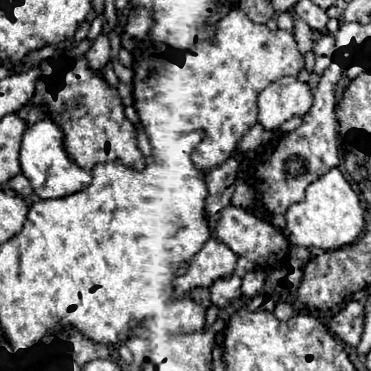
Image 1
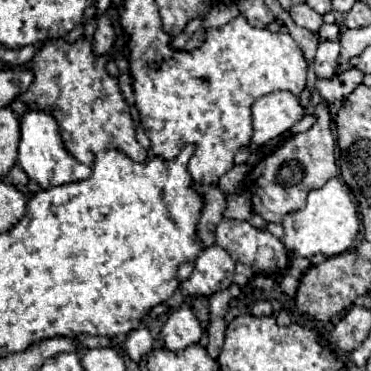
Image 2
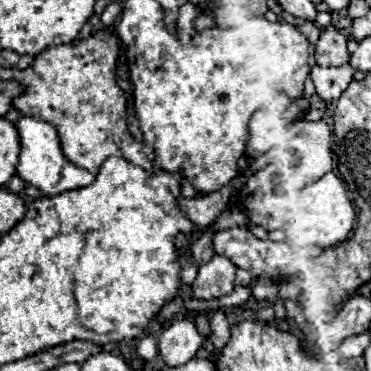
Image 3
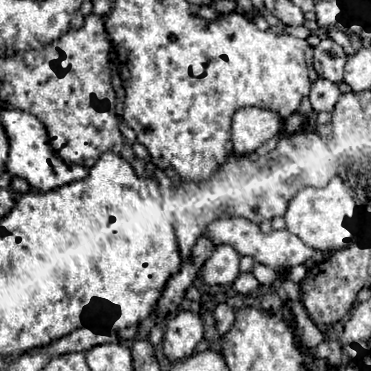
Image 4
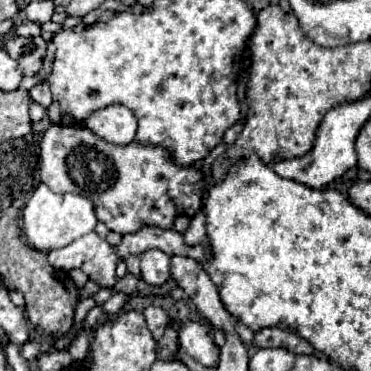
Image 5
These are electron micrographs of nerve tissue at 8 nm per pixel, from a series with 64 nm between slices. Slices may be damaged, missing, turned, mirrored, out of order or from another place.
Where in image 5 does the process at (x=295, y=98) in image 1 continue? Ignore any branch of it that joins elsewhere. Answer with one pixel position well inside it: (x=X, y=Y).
(x=114, y=124)

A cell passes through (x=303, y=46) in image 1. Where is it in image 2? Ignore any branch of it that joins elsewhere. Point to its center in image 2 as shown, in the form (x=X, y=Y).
(x=307, y=42)

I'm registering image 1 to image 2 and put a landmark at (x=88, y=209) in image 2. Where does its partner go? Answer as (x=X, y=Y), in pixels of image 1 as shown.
(x=87, y=217)

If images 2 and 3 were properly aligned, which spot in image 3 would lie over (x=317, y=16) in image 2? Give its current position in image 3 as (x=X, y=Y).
(x=315, y=8)

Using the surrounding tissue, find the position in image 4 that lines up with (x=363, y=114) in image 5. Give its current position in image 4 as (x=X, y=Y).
(x=0, y=118)

